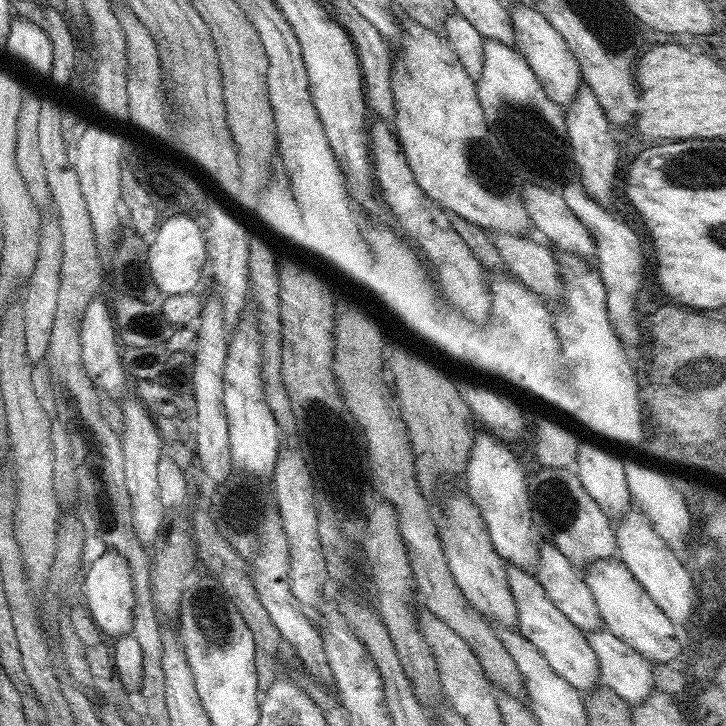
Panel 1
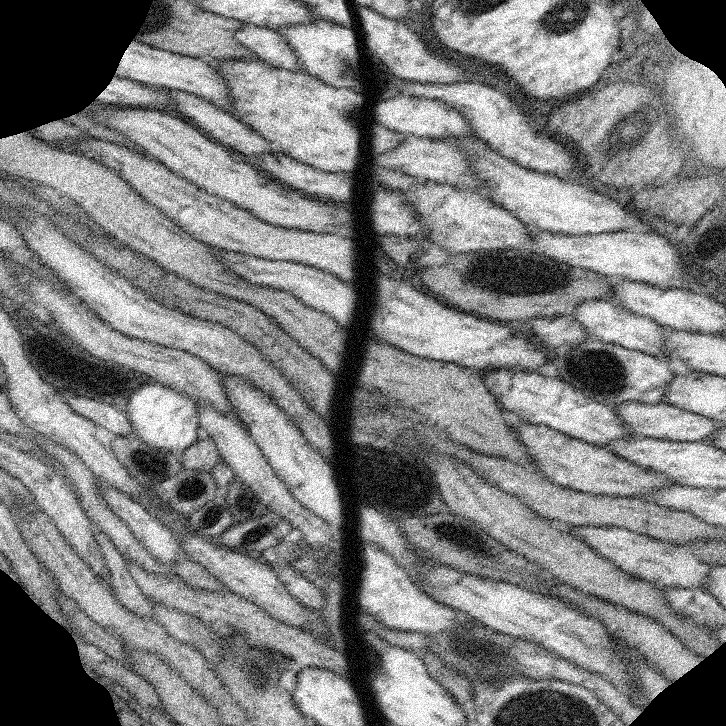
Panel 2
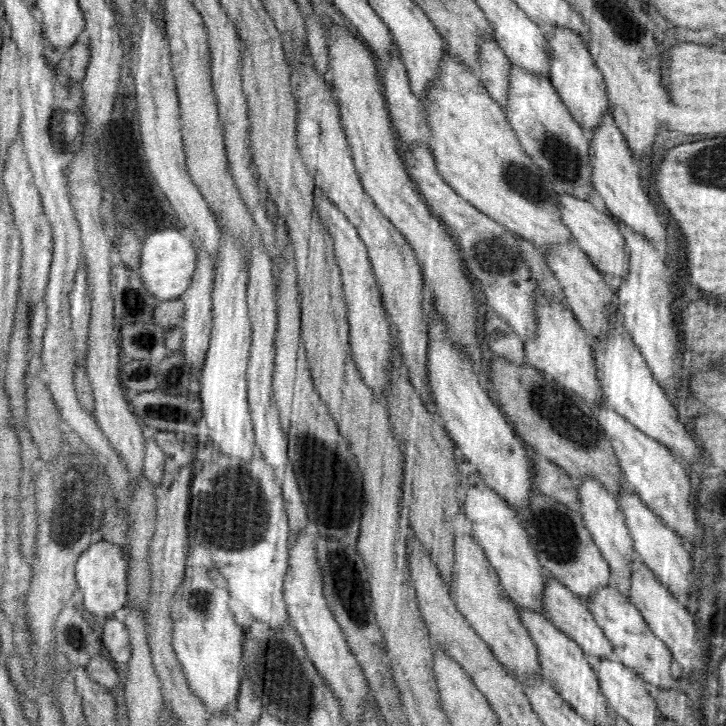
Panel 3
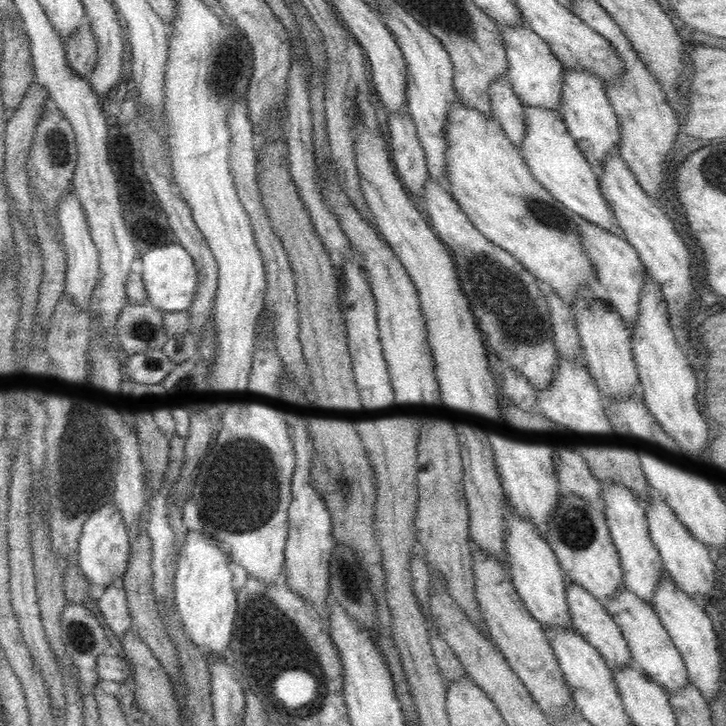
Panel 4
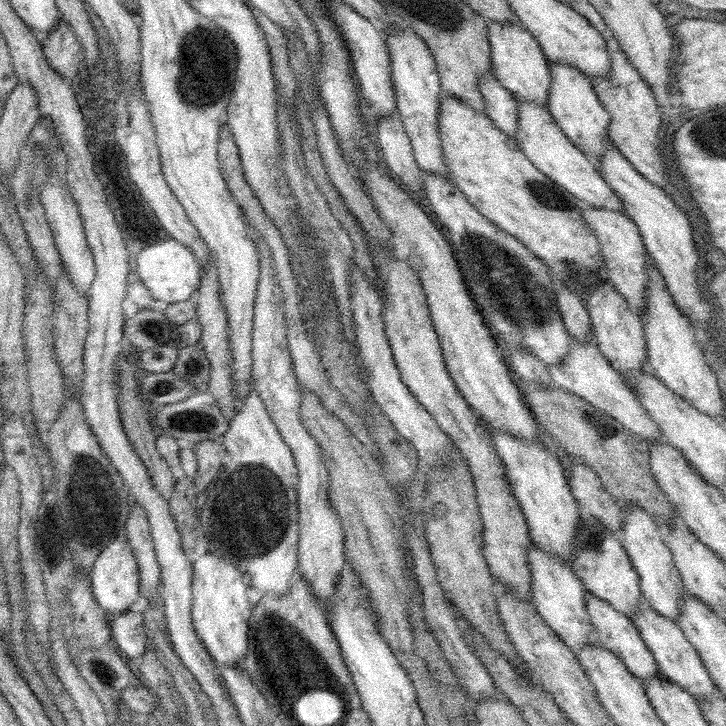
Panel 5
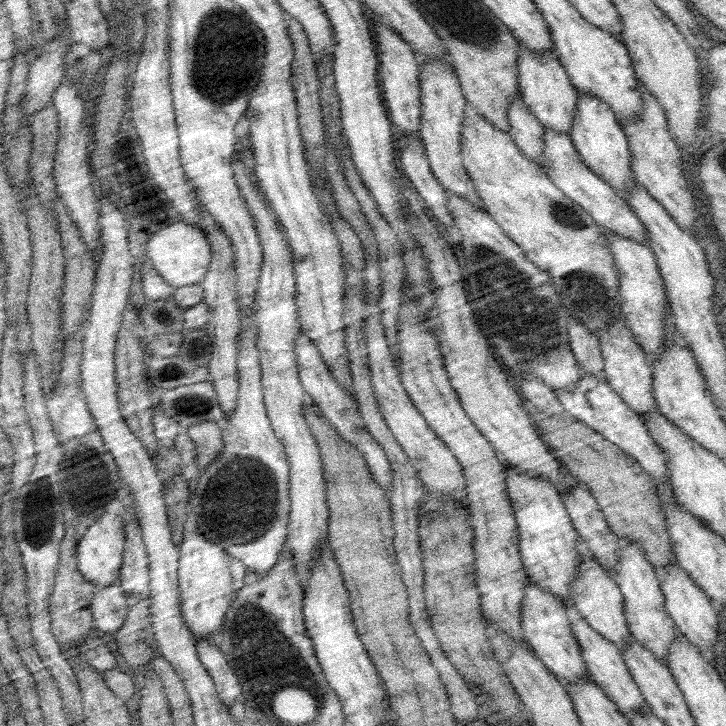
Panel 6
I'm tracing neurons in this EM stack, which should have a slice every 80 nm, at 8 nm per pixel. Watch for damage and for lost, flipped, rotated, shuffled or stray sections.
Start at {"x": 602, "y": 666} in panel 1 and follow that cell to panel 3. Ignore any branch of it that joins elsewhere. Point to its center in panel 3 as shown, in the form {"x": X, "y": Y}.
{"x": 626, "y": 694}

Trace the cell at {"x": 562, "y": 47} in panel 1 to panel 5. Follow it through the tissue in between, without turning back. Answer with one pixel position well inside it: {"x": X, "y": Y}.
{"x": 571, "y": 100}

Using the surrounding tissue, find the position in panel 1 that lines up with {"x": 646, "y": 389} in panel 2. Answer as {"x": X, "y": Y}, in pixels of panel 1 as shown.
{"x": 587, "y": 561}

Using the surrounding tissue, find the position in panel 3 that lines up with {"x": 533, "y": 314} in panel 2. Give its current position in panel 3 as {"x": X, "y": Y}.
{"x": 538, "y": 445}

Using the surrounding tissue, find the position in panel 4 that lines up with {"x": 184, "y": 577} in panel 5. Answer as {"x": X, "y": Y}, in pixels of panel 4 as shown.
{"x": 172, "y": 545}

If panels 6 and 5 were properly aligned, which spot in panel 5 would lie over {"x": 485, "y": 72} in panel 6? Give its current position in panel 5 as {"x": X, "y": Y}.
{"x": 463, "y": 64}

